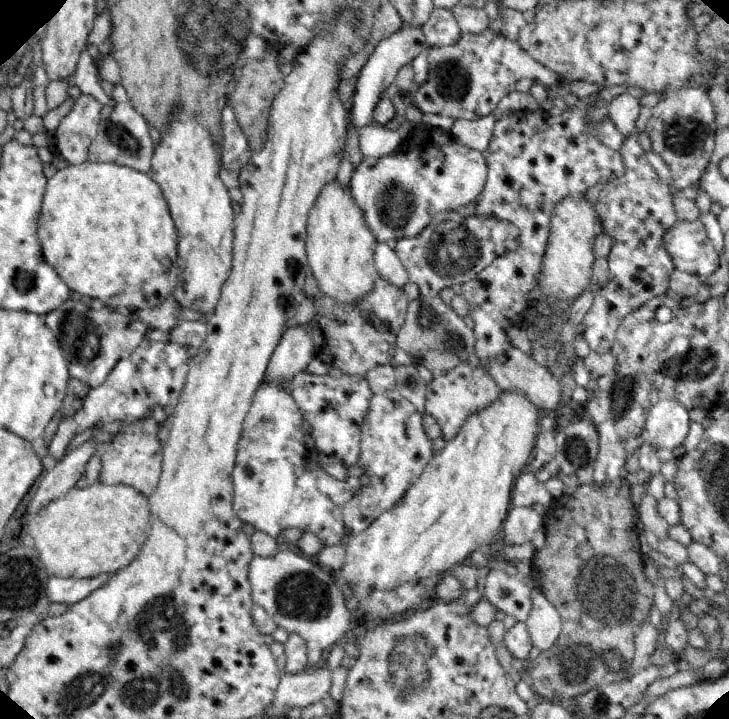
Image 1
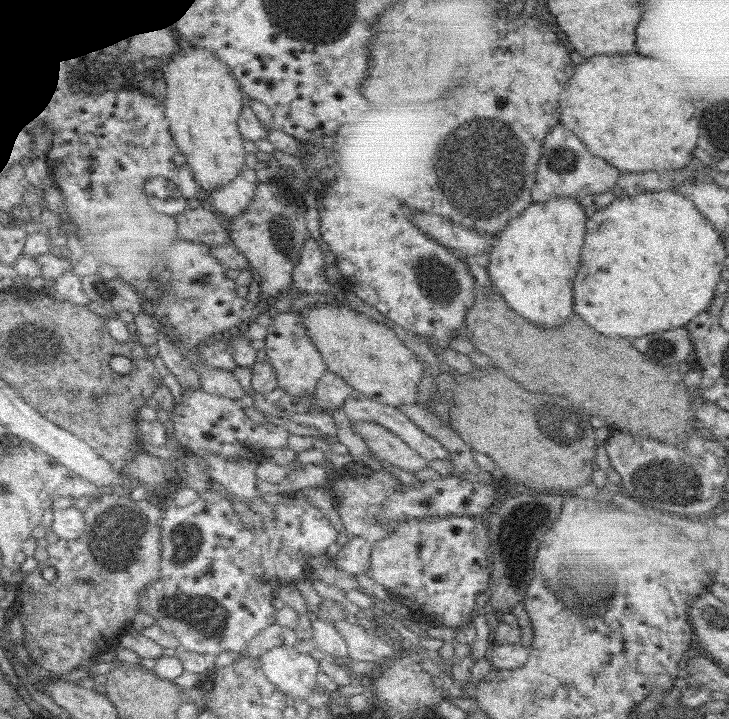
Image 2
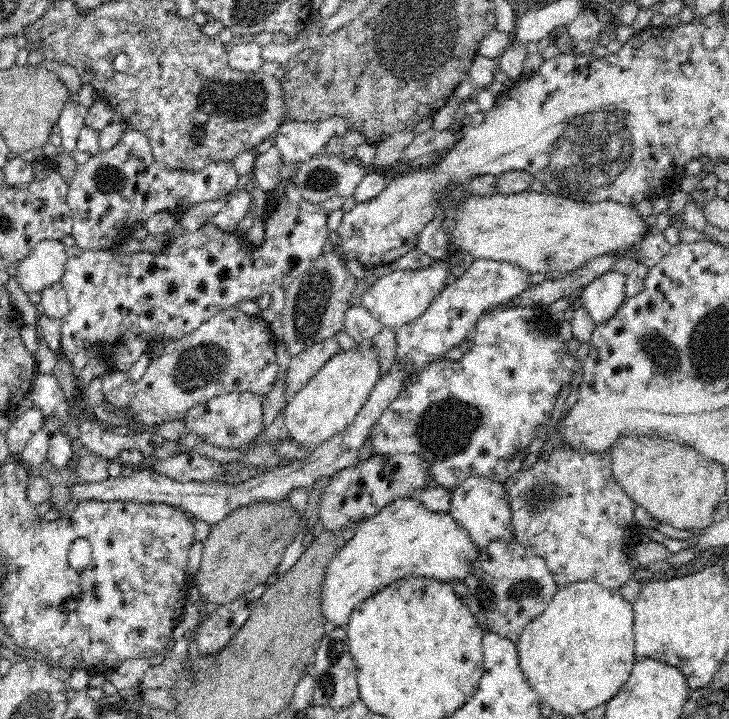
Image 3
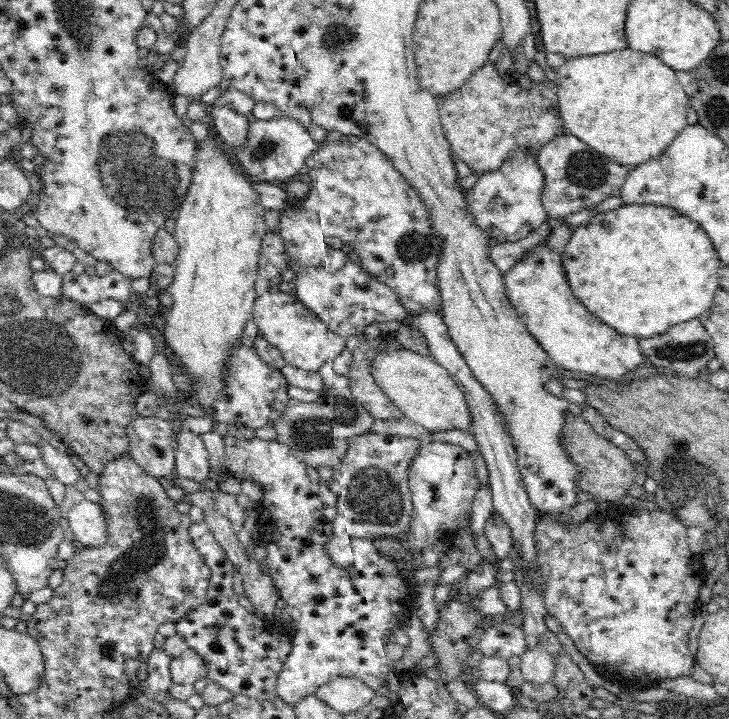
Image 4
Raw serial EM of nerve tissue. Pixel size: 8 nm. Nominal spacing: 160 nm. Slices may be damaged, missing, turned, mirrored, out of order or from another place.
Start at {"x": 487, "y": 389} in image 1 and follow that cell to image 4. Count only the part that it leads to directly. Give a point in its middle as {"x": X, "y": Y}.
{"x": 257, "y": 395}

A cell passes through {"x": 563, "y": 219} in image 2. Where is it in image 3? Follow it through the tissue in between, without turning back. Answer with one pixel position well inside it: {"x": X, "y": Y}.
{"x": 402, "y": 540}

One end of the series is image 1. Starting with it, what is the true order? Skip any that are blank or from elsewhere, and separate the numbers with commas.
1, 4, 3, 2

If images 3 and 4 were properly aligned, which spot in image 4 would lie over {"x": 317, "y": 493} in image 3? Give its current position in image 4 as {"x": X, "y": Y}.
{"x": 499, "y": 379}

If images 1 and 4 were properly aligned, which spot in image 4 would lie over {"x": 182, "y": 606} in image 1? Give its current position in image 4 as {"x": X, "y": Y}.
{"x": 339, "y": 41}

